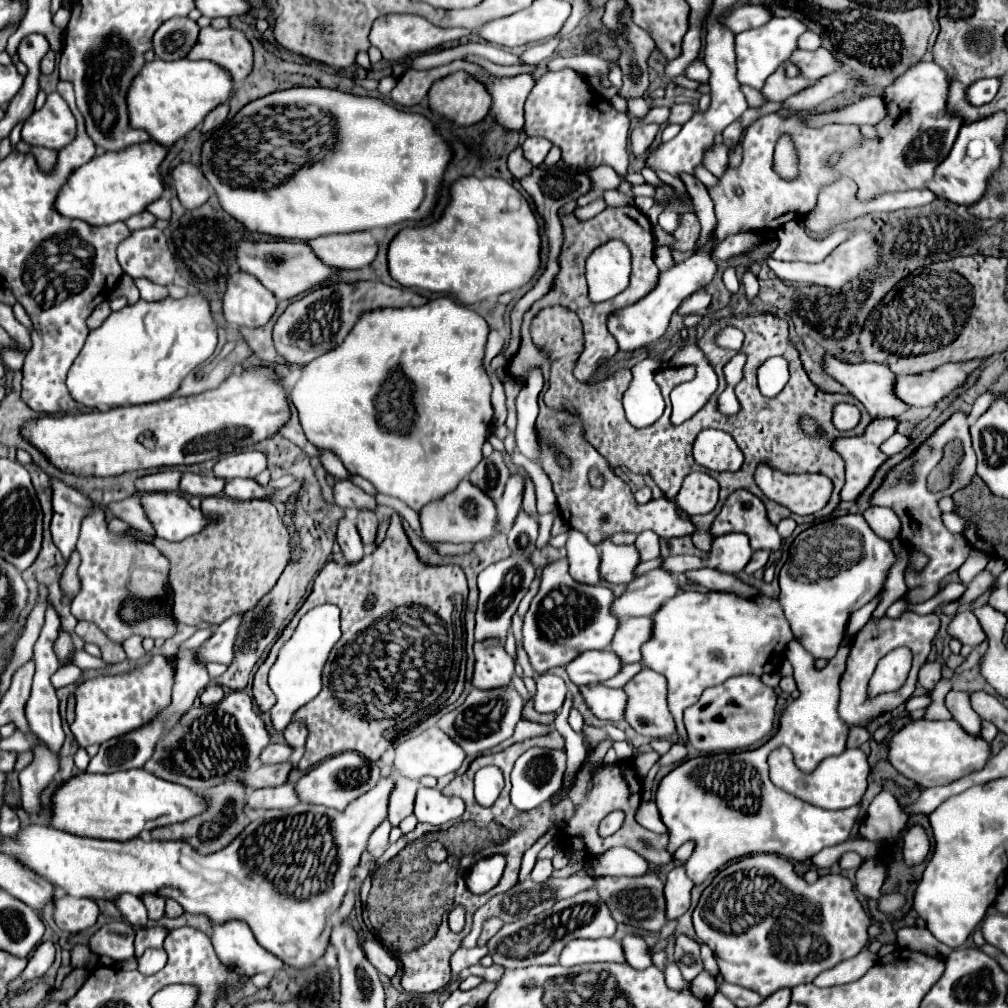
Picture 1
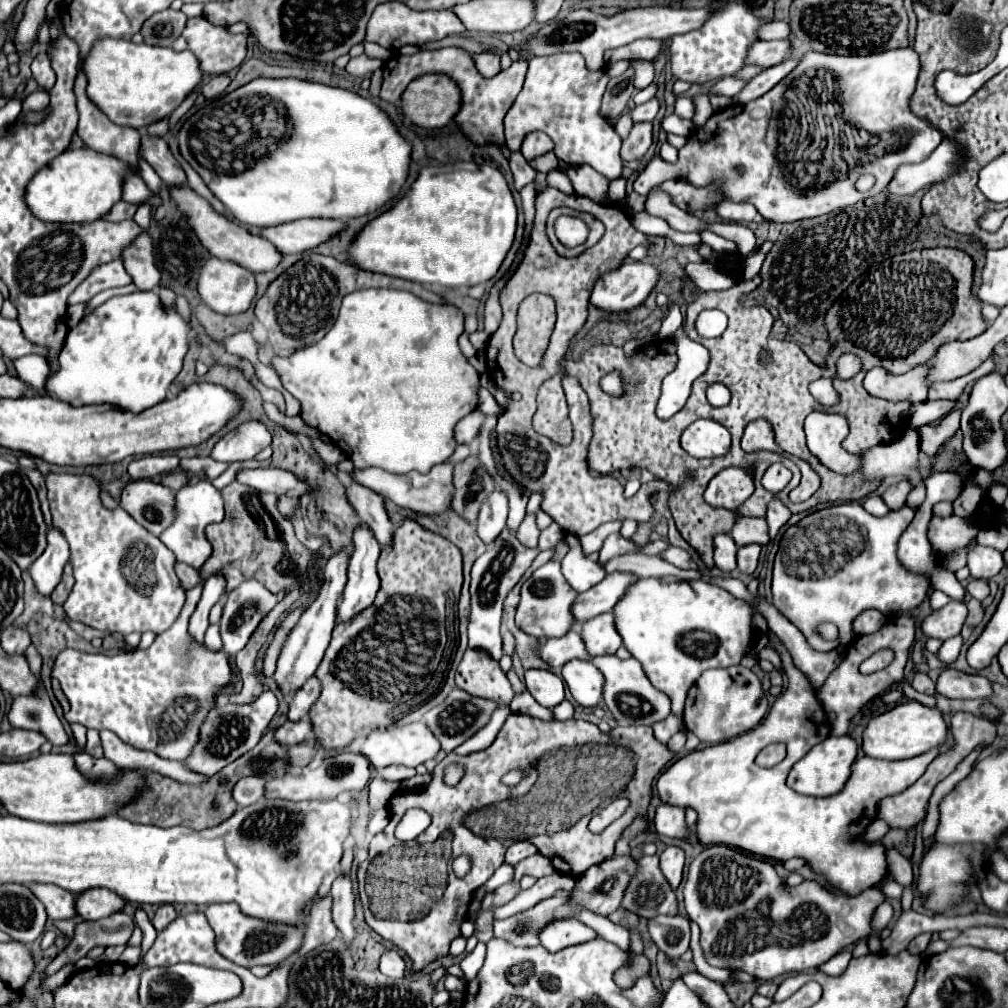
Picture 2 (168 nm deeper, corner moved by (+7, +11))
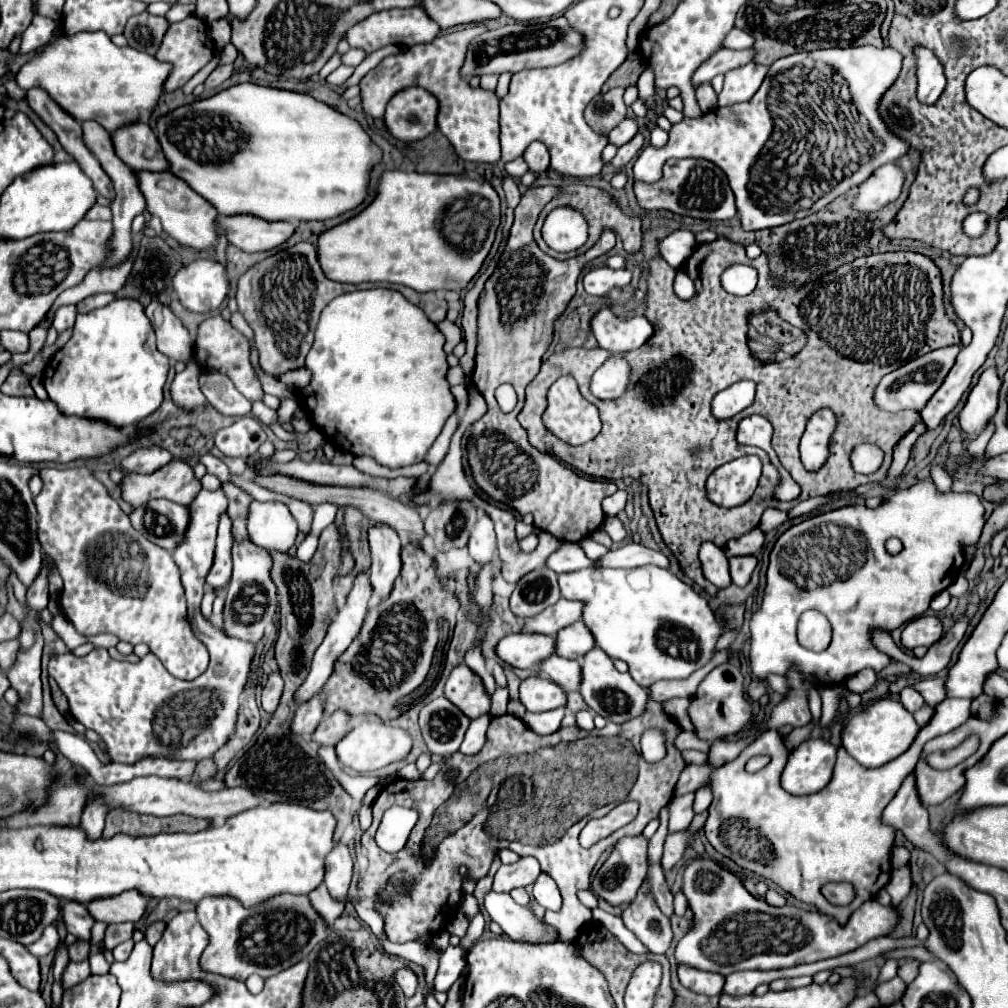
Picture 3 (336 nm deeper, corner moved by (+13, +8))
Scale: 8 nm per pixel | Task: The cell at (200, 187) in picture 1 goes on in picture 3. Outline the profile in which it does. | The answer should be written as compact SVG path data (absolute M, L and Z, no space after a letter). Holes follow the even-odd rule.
M139 122L131 124L131 128L121 128L119 132L113 132L113 144L117 156L127 162L133 170L147 170L147 172L163 172L169 168L169 160L161 152L149 152L149 144L159 144L155 132L149 128L149 124Z

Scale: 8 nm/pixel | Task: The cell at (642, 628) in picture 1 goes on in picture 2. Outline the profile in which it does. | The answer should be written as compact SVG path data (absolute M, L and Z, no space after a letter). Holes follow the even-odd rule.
M603 613L583 623L581 637L585 641L585 649L591 657L597 655L611 655L621 647L621 637L615 631L613 615Z

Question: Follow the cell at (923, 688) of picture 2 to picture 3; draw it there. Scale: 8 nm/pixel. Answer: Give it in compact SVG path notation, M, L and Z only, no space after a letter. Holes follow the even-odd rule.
M905 686L905 688L901 690L901 694L899 694L899 700L901 700L901 704L903 704L909 712L915 712L915 710L919 710L919 708L925 704L923 696L921 696L913 686Z

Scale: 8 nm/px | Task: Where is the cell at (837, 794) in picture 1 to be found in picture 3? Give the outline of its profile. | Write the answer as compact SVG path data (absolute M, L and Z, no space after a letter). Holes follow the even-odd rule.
M823 738L807 740L789 754L781 776L781 786L789 794L805 796L821 792L833 778L837 746Z

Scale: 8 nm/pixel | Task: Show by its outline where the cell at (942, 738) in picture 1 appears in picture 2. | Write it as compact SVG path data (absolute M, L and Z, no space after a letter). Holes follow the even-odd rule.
M917 701L899 703L897 707L873 717L863 731L863 753L875 759L899 761L921 755L935 745L943 745L947 741L947 727L939 709L925 707Z

